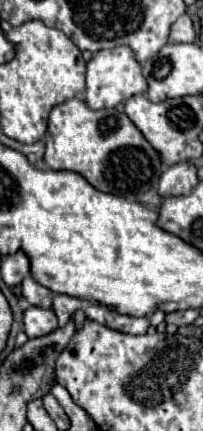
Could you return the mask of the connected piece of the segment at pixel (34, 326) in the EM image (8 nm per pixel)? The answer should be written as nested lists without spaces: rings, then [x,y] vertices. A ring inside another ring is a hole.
[[[30,306],[24,312],[24,332],[28,334],[28,338],[46,336],[46,334],[54,332],[56,328],[58,328],[58,318],[56,318],[54,310]]]

